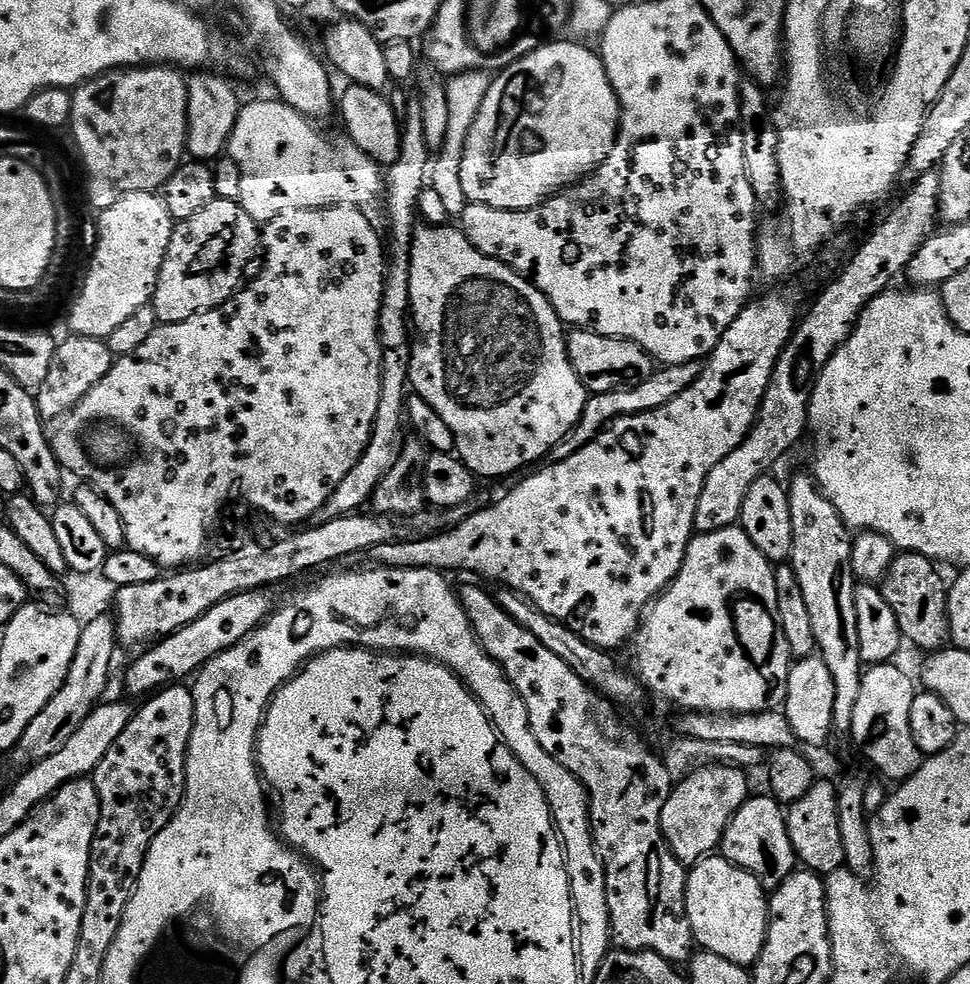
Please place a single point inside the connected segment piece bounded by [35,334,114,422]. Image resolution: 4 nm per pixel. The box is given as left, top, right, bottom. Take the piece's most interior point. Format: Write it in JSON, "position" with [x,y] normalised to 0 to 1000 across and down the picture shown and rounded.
{"position":[84,368]}

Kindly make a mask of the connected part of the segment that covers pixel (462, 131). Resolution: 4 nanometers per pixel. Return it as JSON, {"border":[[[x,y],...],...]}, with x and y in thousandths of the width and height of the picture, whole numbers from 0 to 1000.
{"border":[[[501,72],[467,76],[460,85],[460,105],[464,112],[464,125],[460,131],[460,144],[448,155],[443,167],[443,189],[452,193],[462,218],[466,222],[474,221],[478,216],[478,210],[485,206],[480,201],[480,193],[476,193],[476,157],[480,148],[480,140],[485,136],[485,128],[489,128],[489,120],[493,120],[493,112],[497,112],[497,104],[501,104],[501,96],[506,86],[507,81]]]}

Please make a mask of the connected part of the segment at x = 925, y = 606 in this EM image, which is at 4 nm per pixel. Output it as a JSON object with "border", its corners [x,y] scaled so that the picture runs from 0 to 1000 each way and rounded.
{"border":[[[928,561],[914,589],[910,590],[909,601],[922,628],[926,628],[929,647],[936,650],[953,665],[968,663],[978,653],[977,644],[977,599],[975,589],[969,586],[964,572],[945,561]]]}

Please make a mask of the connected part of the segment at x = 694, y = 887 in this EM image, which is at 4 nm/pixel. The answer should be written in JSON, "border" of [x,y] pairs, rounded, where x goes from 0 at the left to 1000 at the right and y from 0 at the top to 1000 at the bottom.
{"border":[[[735,868],[709,886],[705,916],[713,954],[725,966],[740,970],[758,980],[778,981],[790,957],[793,917],[790,903],[780,890],[753,877],[745,869]]]}

